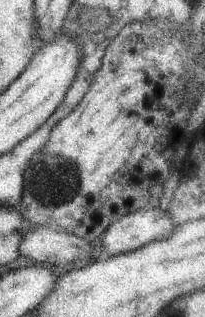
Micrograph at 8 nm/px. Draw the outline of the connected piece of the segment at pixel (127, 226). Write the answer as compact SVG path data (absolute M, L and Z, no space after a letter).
M151 206L146 210L136 210L108 225L101 235L102 254L116 256L142 247L153 241L170 237L176 227L170 213L160 207Z

